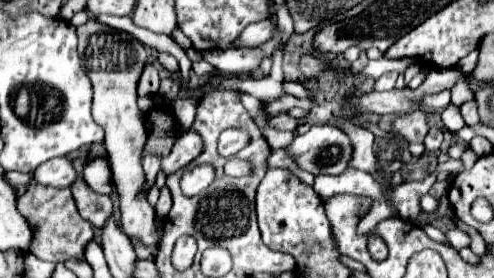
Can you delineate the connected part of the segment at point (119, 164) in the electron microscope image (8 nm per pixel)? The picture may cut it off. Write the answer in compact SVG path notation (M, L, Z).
M94 18L84 26L76 28L78 34L78 54L86 68L86 74L94 88L92 116L104 128L104 146L108 152L108 164L112 170L112 180L120 200L120 228L130 240L138 240L150 246L164 235L164 226L154 224L154 208L148 198L140 198L146 188L146 174L142 170L142 150L146 144L146 120L136 106L136 90L142 70L148 64L148 50L132 34L108 28Z

